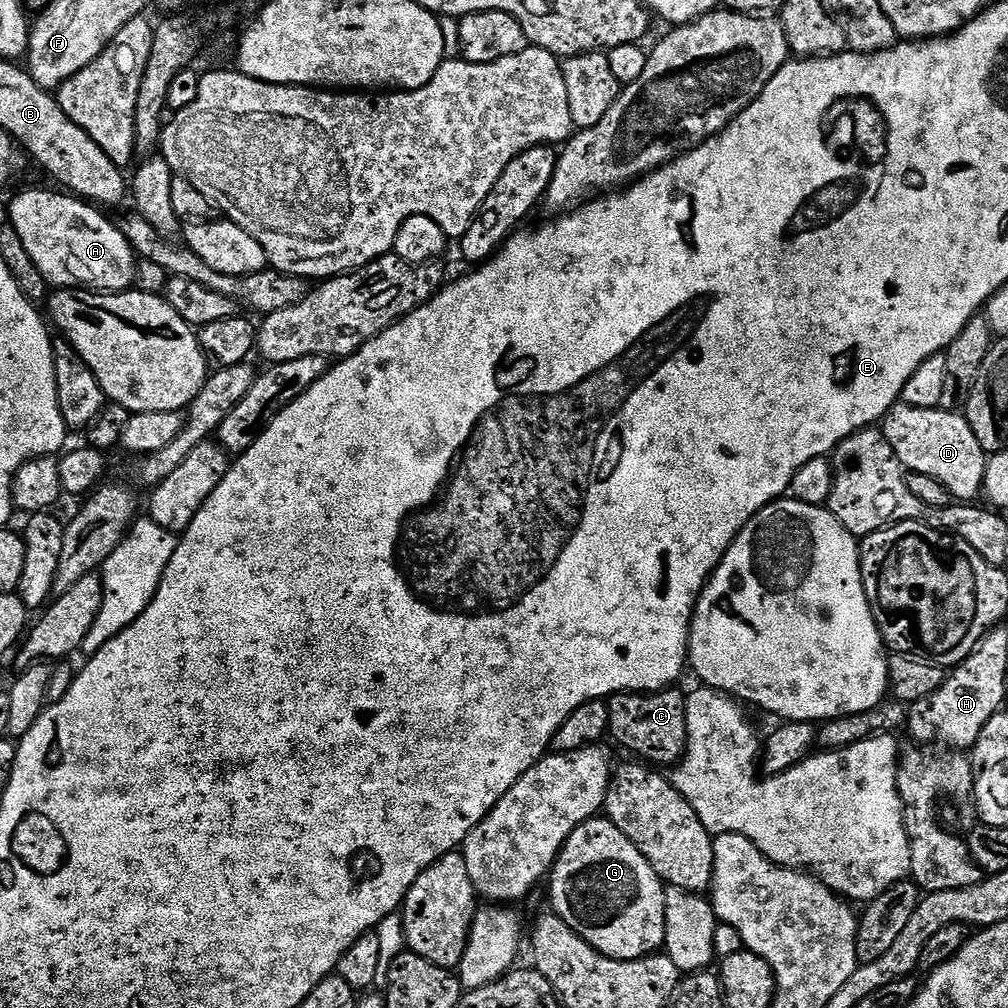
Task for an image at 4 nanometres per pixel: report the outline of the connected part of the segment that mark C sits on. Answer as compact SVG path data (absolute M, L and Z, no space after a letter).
M673 686L665 688L663 692L618 692L615 696L607 697L606 703L608 713L610 714L610 722L608 723L608 731L611 739L616 739L622 747L628 752L633 752L633 757L639 758L641 761L647 762L652 766L664 766L660 764L668 764L667 766L675 766L684 759L684 751L688 748L688 727L686 726L686 696L682 691L679 692L679 687Z

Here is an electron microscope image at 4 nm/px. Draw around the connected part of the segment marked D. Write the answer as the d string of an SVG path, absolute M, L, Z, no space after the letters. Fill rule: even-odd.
M898 402L884 417L882 431L896 459L908 472L930 474L930 478L938 478L938 482L942 482L942 486L946 486L946 490L950 490L953 498L960 502L972 502L977 499L976 495L981 495L988 456L978 438L974 438L967 415L946 412L941 407L915 408Z

